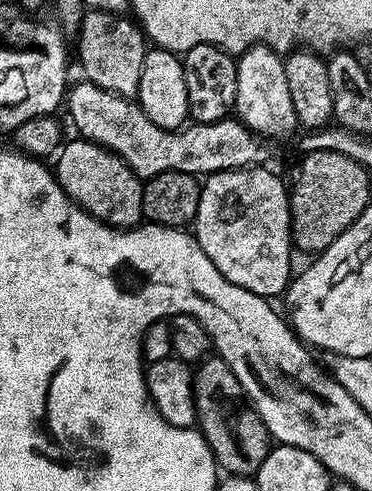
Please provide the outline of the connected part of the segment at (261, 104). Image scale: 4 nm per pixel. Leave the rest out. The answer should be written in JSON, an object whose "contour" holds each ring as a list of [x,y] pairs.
{"contour":[[[252,44],[246,52],[236,57],[237,93],[235,94],[235,116],[252,132],[268,136],[278,142],[288,132],[298,131],[295,106],[291,106],[291,90],[287,90],[287,74],[282,53],[268,44]]]}

